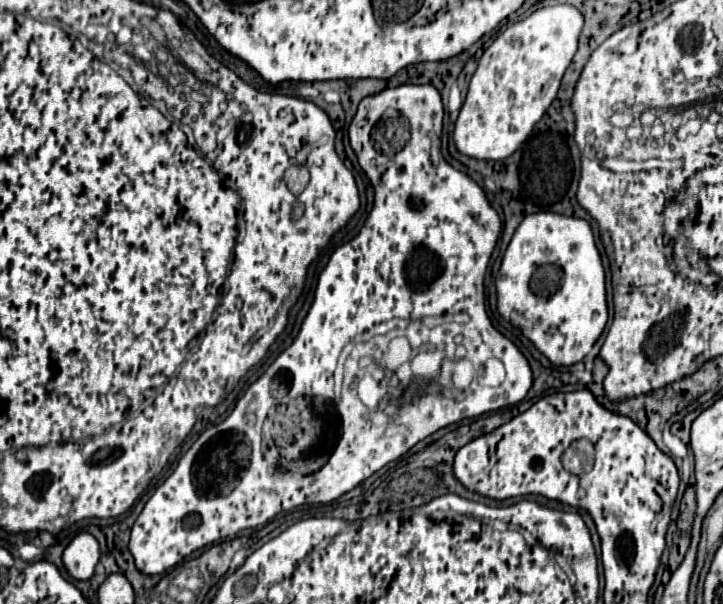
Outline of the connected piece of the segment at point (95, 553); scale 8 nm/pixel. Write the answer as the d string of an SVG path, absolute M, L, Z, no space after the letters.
M79 533L65 549L63 563L73 579L91 579L95 565L99 563L99 543L89 533Z

